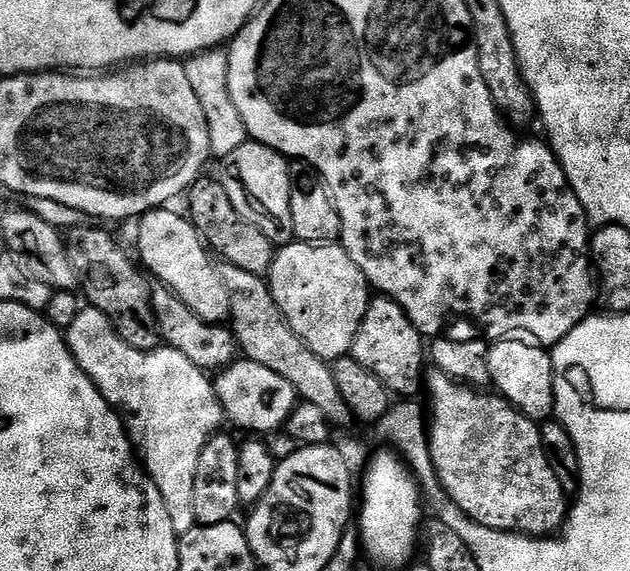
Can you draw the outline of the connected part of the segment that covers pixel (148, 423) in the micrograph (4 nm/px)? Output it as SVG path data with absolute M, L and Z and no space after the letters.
M91 306L81 307L74 322L66 329L66 339L76 365L92 379L108 405L119 414L135 455L154 486L158 486L162 502L166 502L166 514L170 514L170 522L174 522L177 537L185 536L189 530L197 527L194 518L194 470L198 470L198 454L202 454L202 446L206 446L208 439L221 431L226 420L224 407L216 396L216 386L209 373L194 366L186 354L167 346L155 348L152 352L134 350L134 346L122 342L106 314Z

